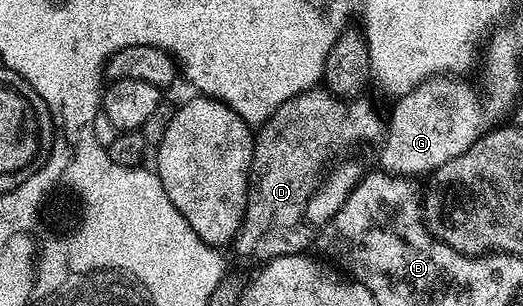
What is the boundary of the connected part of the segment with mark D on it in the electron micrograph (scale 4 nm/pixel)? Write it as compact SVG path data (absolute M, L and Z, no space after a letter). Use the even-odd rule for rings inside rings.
M308 89L287 99L256 130L245 220L235 238L241 257L258 257L258 262L264 263L273 257L304 254L311 245L311 229L303 220L305 207L332 157L356 141L376 142L382 136L383 117L373 110L371 102L348 101L328 91L317 92Z

